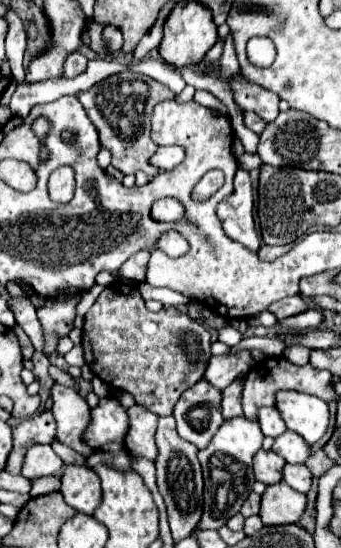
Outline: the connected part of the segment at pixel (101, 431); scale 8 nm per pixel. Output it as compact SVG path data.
M103 397L99 399L99 405L91 409L91 421L89 429L85 429L83 441L95 449L111 441L123 443L127 429L129 419L123 405L117 401L117 397Z

